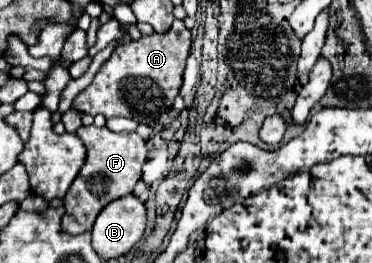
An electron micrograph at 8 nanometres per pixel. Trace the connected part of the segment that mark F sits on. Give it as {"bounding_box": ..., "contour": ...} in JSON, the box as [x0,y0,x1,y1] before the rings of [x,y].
{"bounding_box":[63,126,149,234],"contour":[[[81,126],[77,130],[77,136],[83,140],[87,148],[87,160],[77,174],[77,180],[73,180],[73,188],[65,194],[65,216],[63,216],[63,230],[69,234],[83,234],[89,232],[97,214],[113,200],[123,198],[133,192],[137,180],[141,178],[141,166],[147,160],[149,144],[143,140],[137,132],[111,132],[107,126],[97,128]]]}

